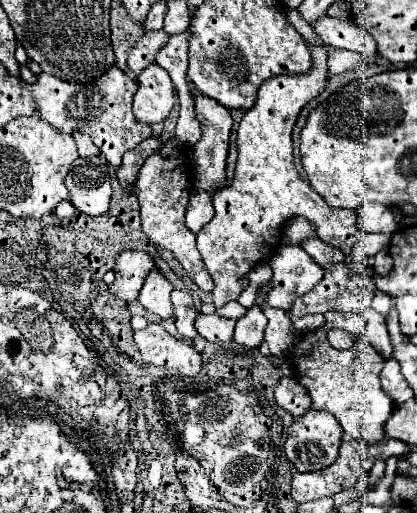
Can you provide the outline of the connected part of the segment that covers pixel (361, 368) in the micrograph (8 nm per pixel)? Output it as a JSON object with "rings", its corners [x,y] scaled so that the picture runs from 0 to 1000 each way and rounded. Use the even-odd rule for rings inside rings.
{"rings":[[[782,610],[777,618],[782,630],[763,645],[729,649],[695,684],[691,700],[705,712],[710,739],[734,754],[748,778],[748,797],[777,797],[811,817],[825,840],[825,860],[868,852],[882,864],[906,864],[921,848],[921,821],[940,805],[940,778],[916,762],[906,735],[926,700],[878,661],[878,626],[868,614]],[[801,637],[830,641],[849,653],[849,673],[839,680],[811,684],[787,669],[782,649]]]}

